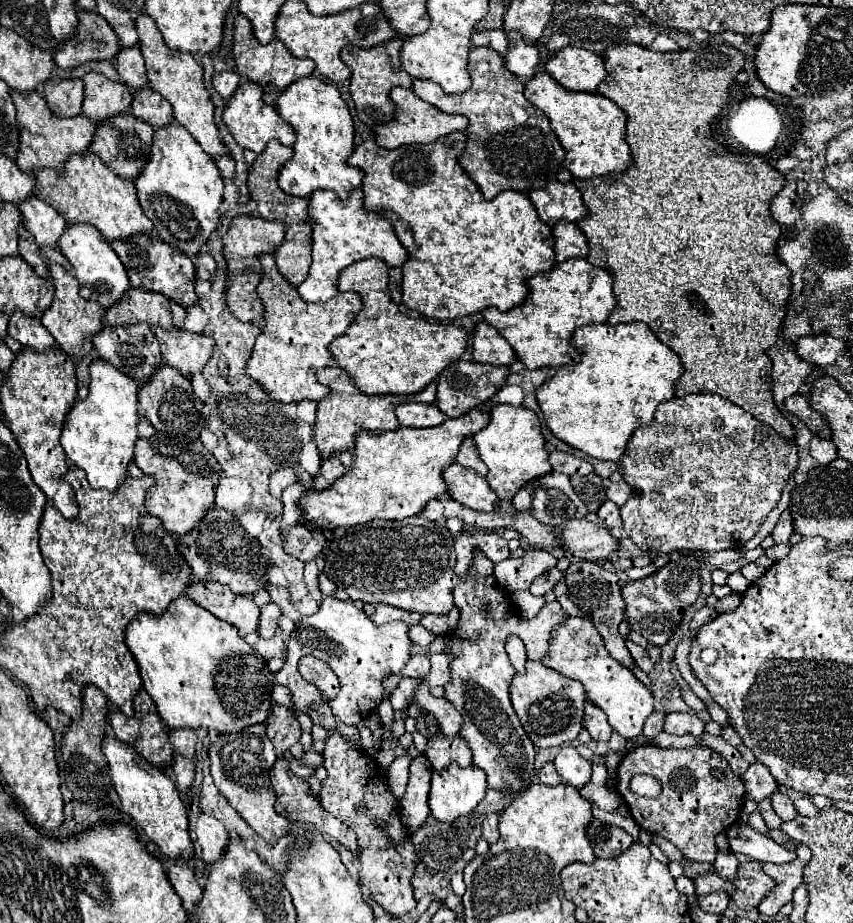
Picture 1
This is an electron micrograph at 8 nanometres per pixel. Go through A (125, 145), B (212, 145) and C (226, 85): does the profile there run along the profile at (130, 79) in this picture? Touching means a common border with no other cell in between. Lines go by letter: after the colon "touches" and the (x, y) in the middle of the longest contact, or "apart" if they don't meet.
A: apart
B: touches (145, 65)
C: apart

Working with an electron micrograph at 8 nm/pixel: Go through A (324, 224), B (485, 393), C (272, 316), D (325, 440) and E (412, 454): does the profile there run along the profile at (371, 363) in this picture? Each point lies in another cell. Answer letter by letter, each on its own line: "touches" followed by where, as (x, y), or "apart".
A: touches (359, 260)
B: touches (447, 366)
C: touches (348, 326)
D: touches (355, 383)
E: apart

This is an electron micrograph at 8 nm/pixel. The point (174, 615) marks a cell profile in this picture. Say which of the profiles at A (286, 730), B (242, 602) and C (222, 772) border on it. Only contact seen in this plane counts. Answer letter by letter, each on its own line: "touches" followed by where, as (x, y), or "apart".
A: touches (269, 711)
B: touches (215, 615)
C: touches (243, 729)

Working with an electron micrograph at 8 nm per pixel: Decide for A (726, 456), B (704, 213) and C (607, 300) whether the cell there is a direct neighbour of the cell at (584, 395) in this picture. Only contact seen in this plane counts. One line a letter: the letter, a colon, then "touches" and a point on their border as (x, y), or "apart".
A: touches (644, 426)
B: touches (661, 342)
C: touches (576, 346)

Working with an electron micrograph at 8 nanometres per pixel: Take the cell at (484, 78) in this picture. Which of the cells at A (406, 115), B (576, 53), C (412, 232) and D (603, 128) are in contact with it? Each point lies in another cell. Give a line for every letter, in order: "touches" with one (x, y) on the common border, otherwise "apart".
A: touches (439, 108)
B: apart
C: touches (476, 182)
D: touches (549, 122)

